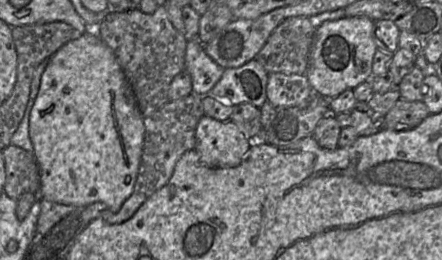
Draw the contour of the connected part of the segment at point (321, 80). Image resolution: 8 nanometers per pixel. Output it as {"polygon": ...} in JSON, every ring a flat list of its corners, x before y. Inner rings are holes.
{"polygon":[[366,16,325,21,316,29,305,76,318,94,333,99,372,78,373,58,377,51,374,31,375,21]]}

